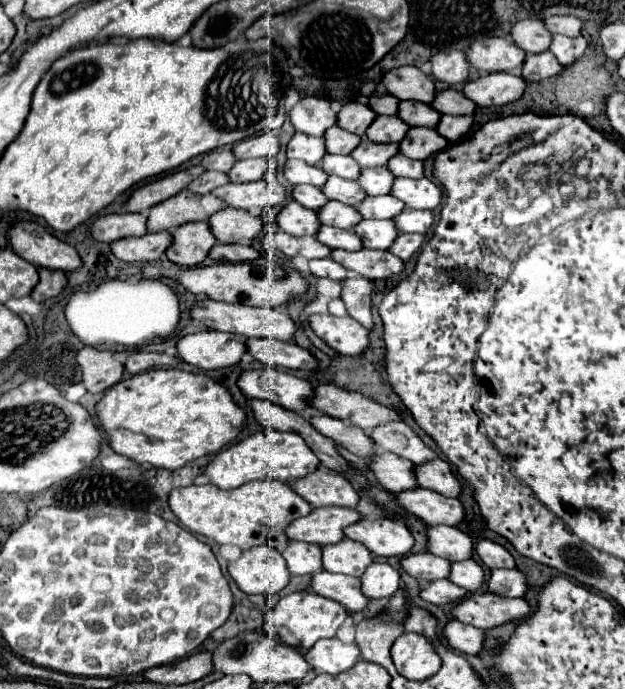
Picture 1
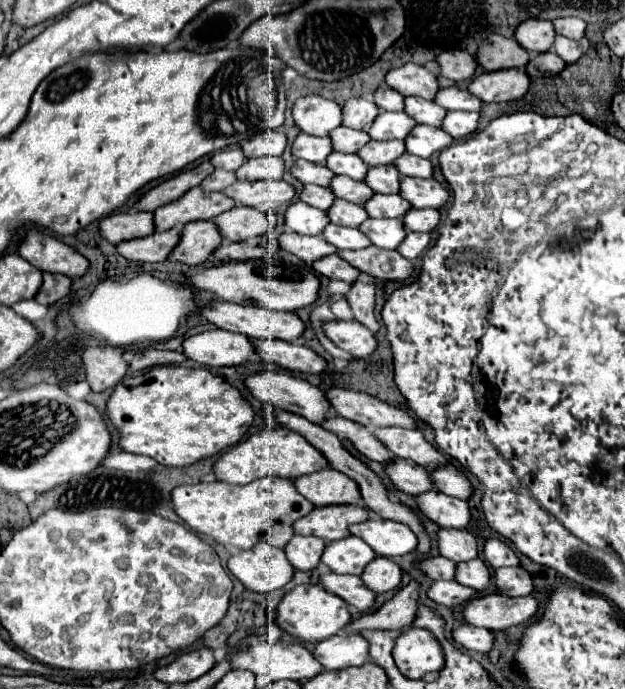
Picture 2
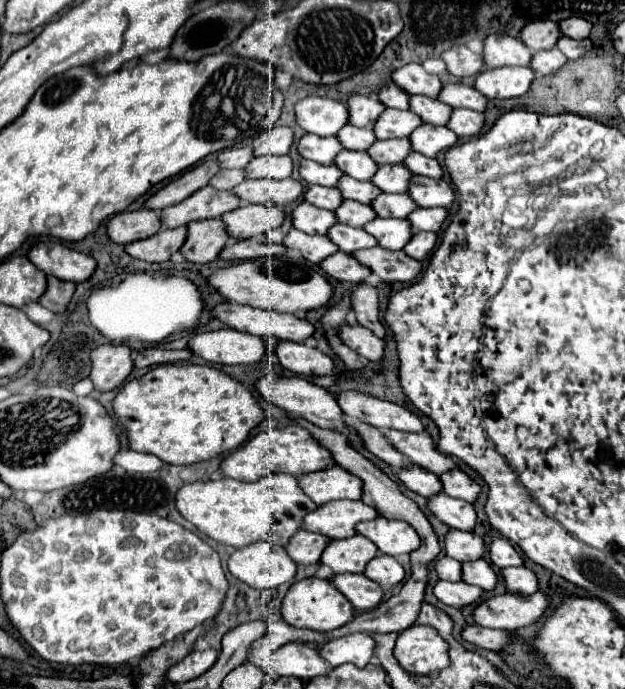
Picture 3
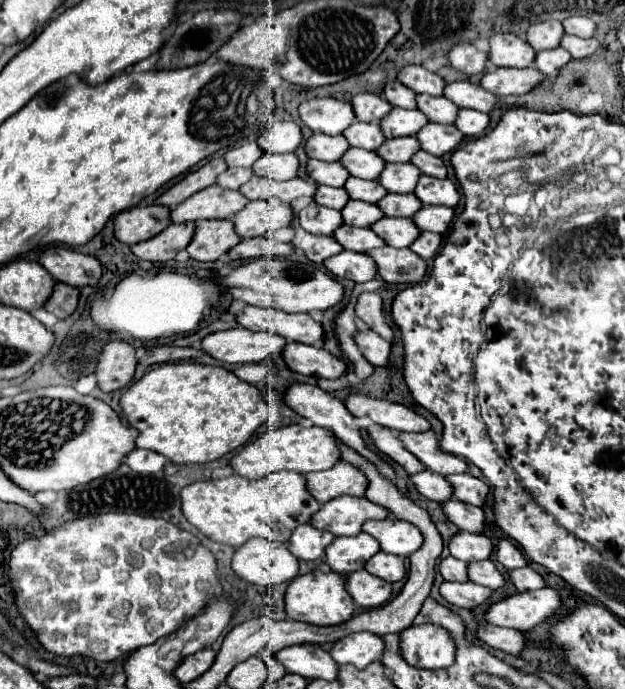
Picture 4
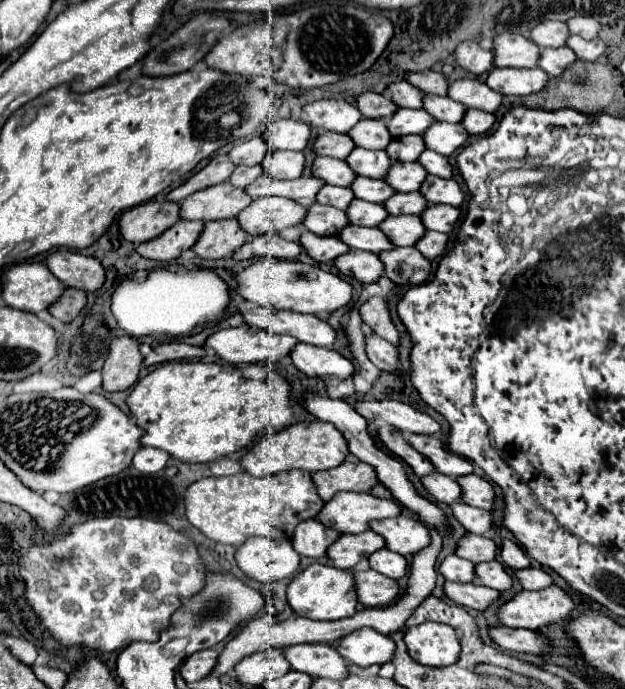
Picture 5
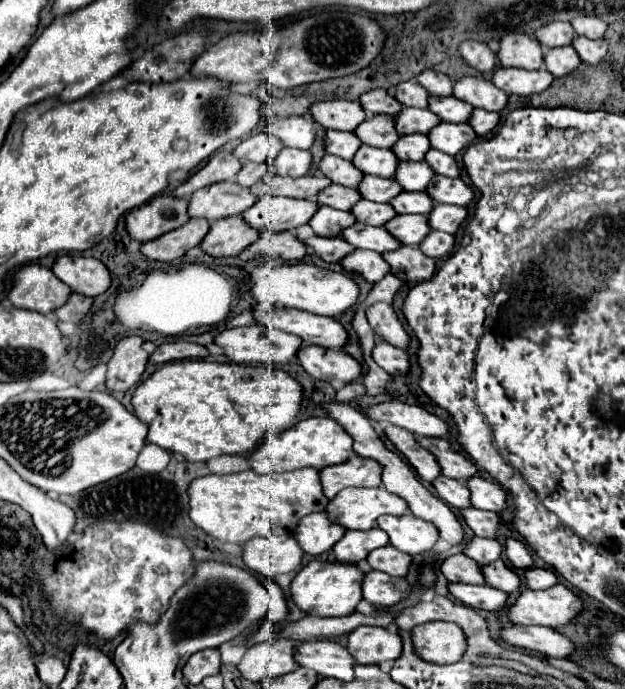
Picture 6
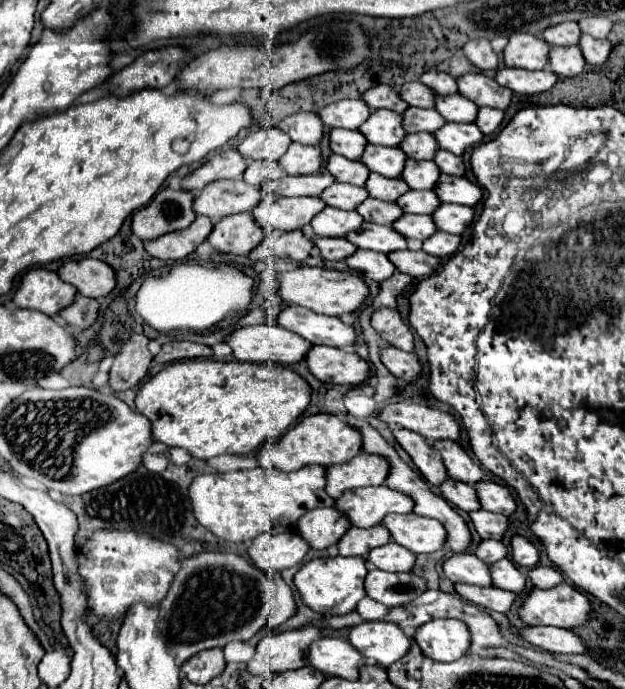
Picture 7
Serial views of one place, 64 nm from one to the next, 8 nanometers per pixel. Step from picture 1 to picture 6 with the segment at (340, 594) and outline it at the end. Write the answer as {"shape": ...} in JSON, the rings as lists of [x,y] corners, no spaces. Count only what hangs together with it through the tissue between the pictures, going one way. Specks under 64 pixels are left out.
{"shape":[[[370,570],[368,574],[364,574],[364,580],[362,580],[364,600],[380,608],[398,604],[400,600],[408,598],[410,592],[412,592],[412,586],[404,578],[388,576],[378,570]]]}

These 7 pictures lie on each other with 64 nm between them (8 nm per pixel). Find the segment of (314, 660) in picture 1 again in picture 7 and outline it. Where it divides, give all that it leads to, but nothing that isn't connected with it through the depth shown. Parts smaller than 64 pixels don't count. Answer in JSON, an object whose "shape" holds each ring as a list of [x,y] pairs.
{"shape":[[[362,622],[348,634],[350,644],[370,662],[390,666],[408,652],[408,638],[392,622]]]}

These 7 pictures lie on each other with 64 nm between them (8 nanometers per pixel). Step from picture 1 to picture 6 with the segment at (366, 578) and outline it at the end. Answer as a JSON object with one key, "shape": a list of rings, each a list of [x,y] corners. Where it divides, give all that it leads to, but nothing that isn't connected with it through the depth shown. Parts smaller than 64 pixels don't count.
{"shape":[[[390,546],[372,550],[366,560],[374,570],[386,572],[390,576],[406,576],[410,562],[412,562],[412,558],[408,554],[404,554],[396,548],[390,548]]]}

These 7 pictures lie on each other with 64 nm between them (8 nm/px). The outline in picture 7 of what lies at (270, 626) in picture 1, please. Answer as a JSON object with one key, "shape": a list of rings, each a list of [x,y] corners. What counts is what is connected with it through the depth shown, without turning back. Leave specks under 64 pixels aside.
{"shape":[[[316,558],[306,562],[294,576],[296,590],[302,598],[302,602],[326,616],[338,616],[338,614],[348,614],[356,608],[356,604],[364,598],[364,576],[366,576],[366,560],[364,558]]]}

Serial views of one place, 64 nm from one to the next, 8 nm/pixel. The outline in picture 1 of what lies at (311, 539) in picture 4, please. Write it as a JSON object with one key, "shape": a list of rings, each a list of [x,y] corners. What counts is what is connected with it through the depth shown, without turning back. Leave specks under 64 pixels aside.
{"shape":[[[288,542],[288,548],[282,552],[286,560],[286,568],[292,576],[304,576],[304,574],[316,574],[322,570],[320,560],[320,546],[314,544],[300,544],[300,542]]]}

